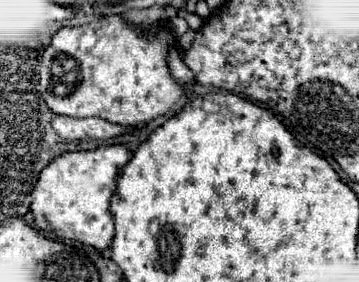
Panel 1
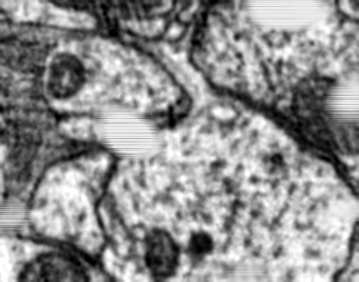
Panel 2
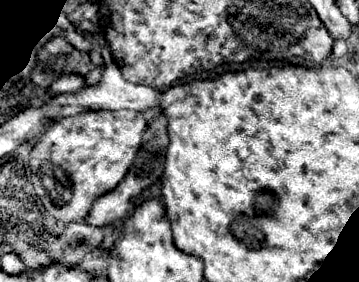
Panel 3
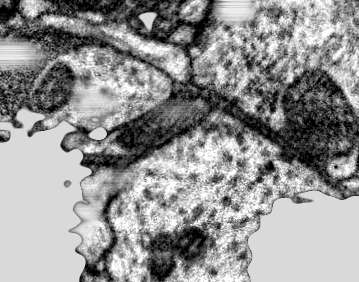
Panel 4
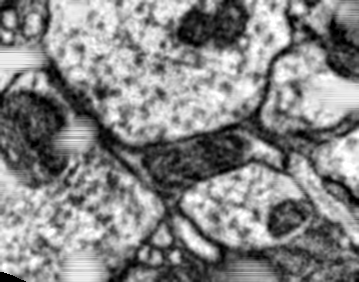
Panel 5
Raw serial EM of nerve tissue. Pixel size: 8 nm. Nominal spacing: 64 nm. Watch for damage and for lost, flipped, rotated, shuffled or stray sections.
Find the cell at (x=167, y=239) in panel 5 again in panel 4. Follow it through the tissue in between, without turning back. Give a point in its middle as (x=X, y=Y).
(x=185, y=34)

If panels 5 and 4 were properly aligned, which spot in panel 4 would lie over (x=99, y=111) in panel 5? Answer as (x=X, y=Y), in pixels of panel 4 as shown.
(x=265, y=152)

